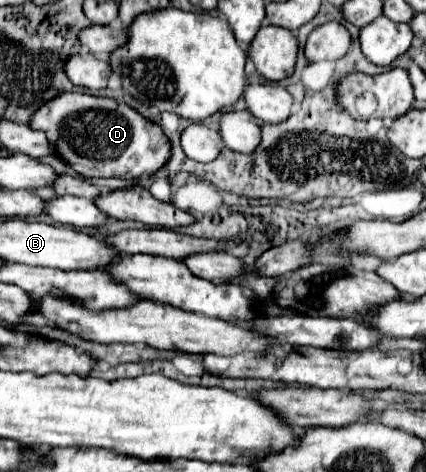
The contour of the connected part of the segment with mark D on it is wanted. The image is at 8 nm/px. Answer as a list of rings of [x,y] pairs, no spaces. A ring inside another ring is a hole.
[[[78,91],[60,93],[58,97],[44,101],[32,113],[28,125],[44,131],[56,155],[86,179],[138,179],[142,175],[154,175],[170,157],[170,141],[156,123],[150,119],[144,121],[138,111],[108,97]]]

